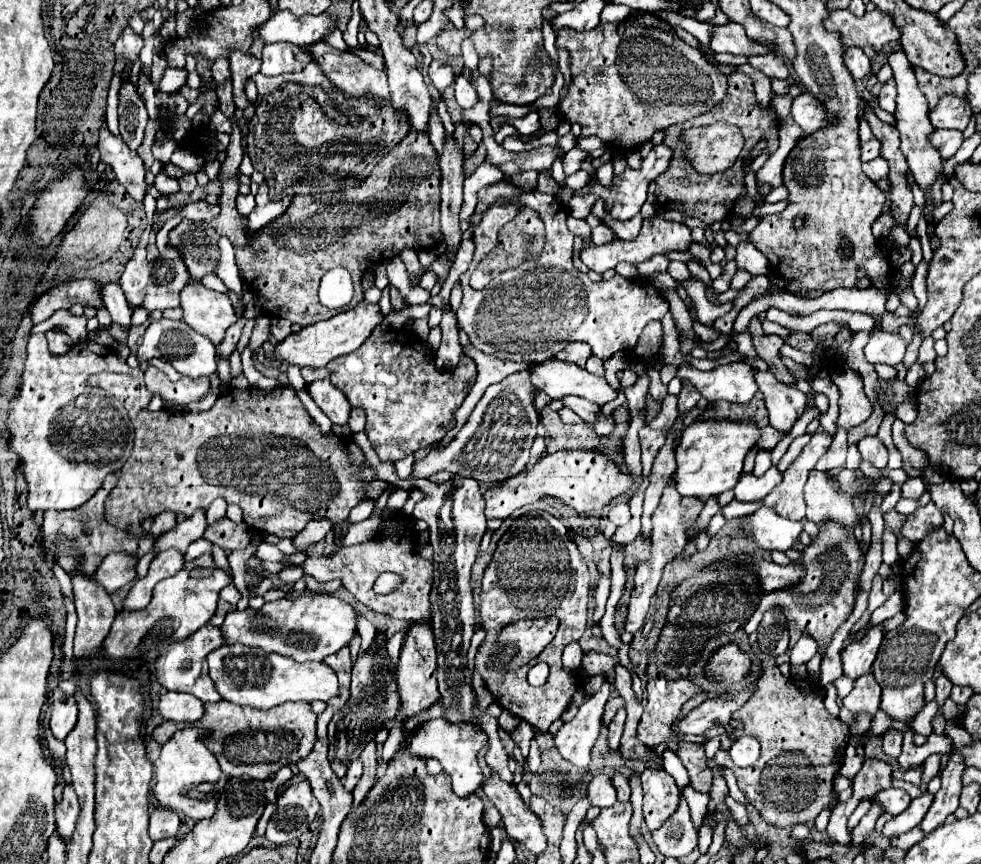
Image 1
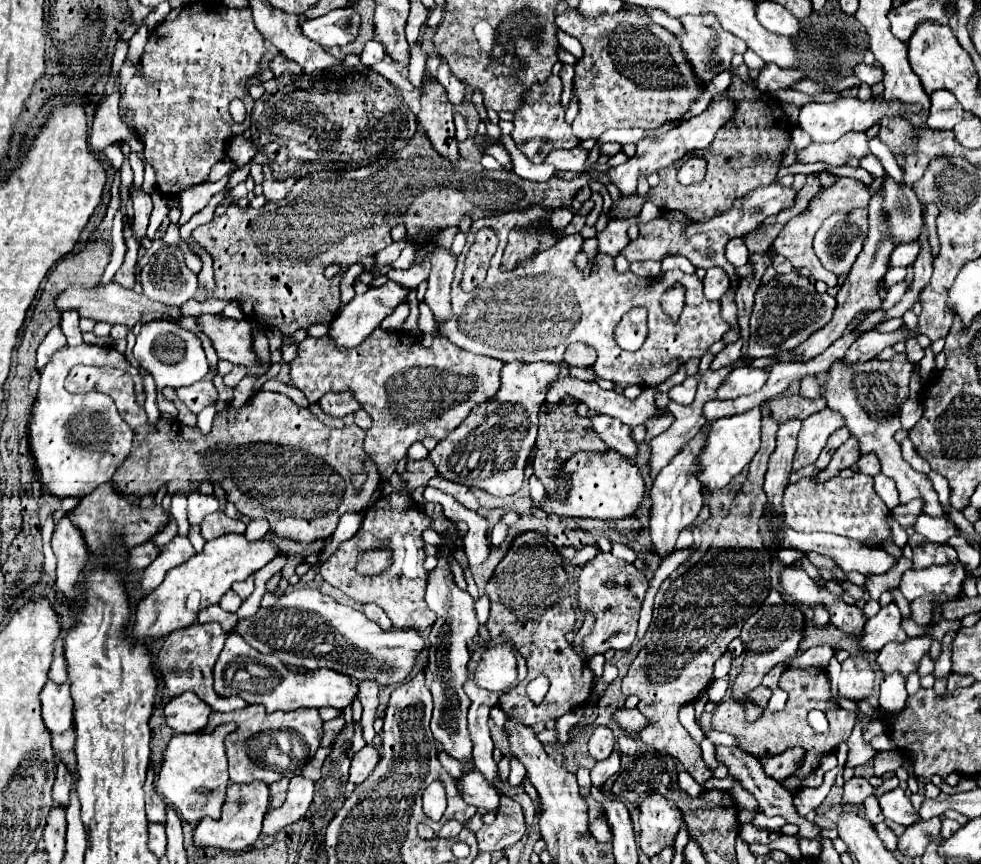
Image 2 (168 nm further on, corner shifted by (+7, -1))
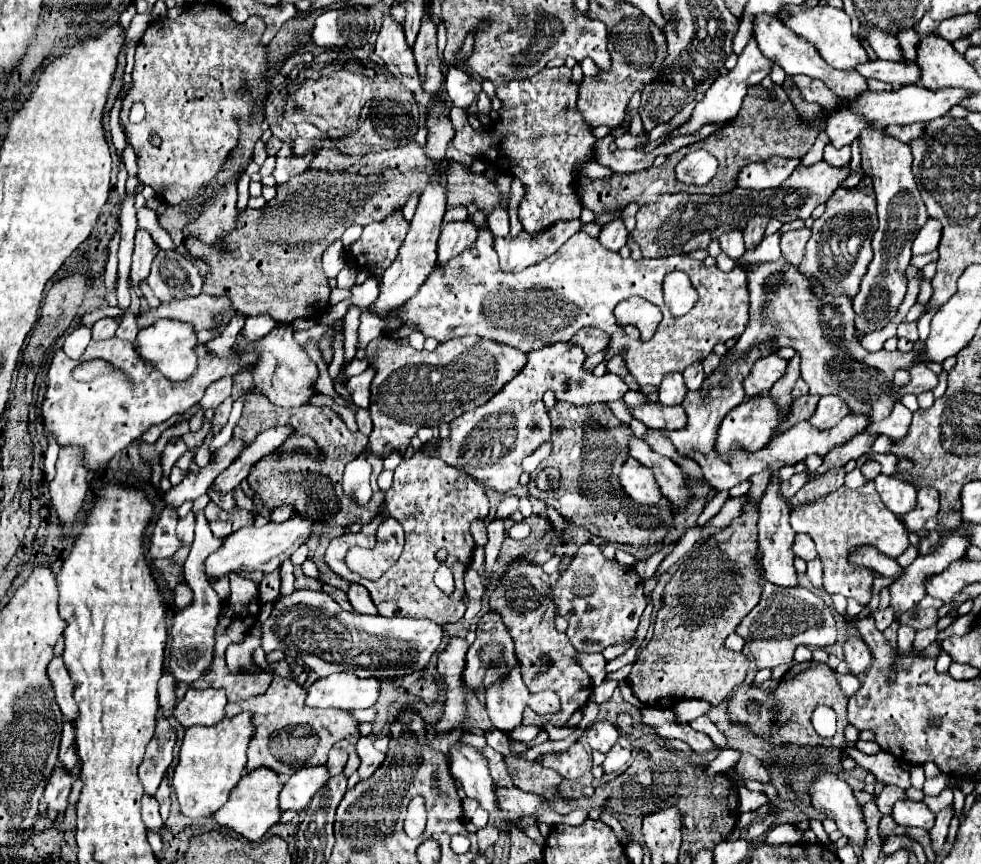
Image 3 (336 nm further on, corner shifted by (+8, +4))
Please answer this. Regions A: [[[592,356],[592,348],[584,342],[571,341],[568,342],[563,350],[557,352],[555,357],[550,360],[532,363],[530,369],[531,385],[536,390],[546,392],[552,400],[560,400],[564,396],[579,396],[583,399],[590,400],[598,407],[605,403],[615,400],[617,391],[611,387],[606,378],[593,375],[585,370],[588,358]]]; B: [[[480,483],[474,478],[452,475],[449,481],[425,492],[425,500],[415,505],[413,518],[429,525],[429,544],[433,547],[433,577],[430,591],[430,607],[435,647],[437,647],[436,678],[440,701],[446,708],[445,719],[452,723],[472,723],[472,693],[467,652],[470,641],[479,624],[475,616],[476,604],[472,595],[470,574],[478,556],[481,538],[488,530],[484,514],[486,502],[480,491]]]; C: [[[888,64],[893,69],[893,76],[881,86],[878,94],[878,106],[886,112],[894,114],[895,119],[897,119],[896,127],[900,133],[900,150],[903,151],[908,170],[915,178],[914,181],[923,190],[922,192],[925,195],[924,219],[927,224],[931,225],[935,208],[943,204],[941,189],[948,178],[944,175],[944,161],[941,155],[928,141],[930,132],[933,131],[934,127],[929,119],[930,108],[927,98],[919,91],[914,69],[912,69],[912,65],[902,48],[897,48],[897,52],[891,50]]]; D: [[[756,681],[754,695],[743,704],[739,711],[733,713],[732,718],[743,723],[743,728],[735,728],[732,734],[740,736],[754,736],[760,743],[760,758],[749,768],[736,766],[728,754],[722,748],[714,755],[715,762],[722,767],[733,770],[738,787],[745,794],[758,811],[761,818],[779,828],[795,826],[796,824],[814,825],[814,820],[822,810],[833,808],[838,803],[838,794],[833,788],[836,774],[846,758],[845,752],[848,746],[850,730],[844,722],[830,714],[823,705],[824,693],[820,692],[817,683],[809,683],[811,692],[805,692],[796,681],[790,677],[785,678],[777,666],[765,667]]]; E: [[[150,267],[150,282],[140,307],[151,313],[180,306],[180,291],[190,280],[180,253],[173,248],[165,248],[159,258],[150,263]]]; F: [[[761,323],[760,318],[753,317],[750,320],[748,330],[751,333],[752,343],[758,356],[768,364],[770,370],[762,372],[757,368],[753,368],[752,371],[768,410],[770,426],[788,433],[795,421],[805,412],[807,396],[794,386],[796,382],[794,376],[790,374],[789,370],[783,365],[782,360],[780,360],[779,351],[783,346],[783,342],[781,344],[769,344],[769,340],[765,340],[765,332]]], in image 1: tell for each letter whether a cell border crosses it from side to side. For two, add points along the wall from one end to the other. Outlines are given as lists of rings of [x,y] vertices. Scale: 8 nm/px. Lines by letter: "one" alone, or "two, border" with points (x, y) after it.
A: two, border (554, 357), (569, 362), (583, 367)
B: one
C: two, border (892, 79), (895, 82), (894, 113)
D: one
E: one
F: two, border (770, 370), (780, 381), (793, 385)

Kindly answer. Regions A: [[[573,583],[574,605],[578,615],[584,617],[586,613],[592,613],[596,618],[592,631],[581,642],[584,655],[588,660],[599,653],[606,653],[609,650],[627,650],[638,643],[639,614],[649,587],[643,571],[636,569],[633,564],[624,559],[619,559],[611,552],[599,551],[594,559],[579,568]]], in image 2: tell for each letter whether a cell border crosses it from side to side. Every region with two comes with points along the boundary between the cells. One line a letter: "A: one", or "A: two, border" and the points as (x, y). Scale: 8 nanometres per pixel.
A: one

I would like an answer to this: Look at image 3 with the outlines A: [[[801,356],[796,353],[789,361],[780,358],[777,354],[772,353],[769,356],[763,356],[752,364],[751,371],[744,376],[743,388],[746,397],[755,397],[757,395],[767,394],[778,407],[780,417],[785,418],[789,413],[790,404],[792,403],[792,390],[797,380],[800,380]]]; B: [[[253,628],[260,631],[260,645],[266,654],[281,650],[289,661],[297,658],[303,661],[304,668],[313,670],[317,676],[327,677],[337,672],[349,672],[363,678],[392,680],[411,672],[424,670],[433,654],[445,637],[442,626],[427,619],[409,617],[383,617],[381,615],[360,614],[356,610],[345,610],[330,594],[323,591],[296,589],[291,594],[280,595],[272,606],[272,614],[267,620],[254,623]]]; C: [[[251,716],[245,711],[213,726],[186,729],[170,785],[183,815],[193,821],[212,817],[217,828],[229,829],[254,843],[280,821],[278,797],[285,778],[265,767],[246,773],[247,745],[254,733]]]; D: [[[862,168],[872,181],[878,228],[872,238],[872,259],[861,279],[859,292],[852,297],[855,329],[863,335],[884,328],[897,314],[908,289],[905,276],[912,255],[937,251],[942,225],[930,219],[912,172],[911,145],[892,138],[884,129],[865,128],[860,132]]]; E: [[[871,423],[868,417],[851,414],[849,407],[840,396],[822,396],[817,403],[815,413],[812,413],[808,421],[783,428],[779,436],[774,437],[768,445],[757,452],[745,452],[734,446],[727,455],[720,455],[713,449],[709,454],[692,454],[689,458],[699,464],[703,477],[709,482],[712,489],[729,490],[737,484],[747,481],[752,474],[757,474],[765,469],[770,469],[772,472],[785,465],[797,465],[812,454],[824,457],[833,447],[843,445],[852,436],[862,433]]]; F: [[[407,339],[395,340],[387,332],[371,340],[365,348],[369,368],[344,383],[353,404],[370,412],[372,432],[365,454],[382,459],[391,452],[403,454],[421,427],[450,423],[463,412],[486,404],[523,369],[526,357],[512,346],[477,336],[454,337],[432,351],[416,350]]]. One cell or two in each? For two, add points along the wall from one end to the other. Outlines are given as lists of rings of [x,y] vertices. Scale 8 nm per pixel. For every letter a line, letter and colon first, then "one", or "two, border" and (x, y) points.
A: two, border (787, 361), (783, 372), (767, 393)
B: one
C: two, border (245, 772), (230, 790), (224, 803), (212, 816)
D: two, border (930, 220), (918, 230), (911, 241), (910, 252), (912, 254)
E: two, border (850, 413), (847, 413), (830, 428), (823, 430), (819, 430), (807, 421)
F: two, border (369, 367), (374, 372), (369, 387), (369, 408)

